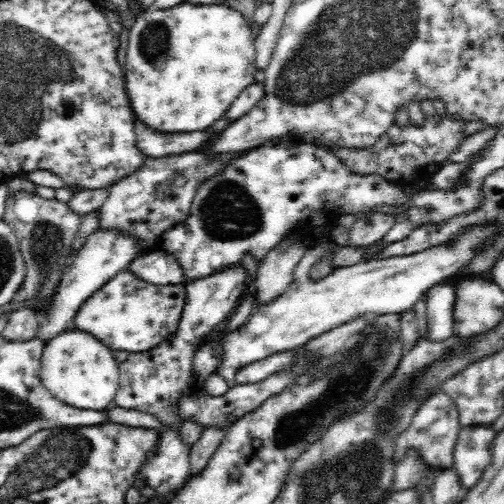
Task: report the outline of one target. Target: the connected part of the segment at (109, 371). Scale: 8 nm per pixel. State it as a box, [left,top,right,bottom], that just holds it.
[38,328,120,411]

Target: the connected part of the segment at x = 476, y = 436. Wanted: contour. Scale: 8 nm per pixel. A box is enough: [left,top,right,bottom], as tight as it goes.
[452,425,497,490]

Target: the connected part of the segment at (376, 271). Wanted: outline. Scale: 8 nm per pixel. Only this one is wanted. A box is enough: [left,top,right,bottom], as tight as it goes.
[216,221,498,388]

